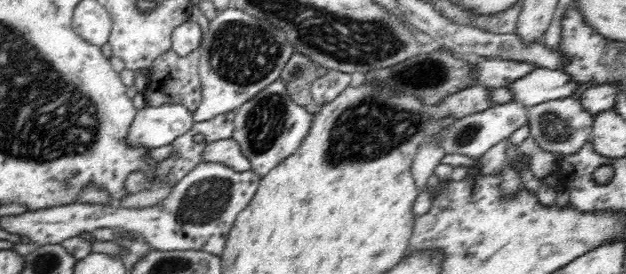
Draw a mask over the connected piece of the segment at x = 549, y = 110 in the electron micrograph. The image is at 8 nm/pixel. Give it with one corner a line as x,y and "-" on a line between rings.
563,98
551,100
537,106
529,106
528,123
530,134
535,142
545,151
560,156
573,156
582,150
592,140
592,130
595,115
587,112
578,100

